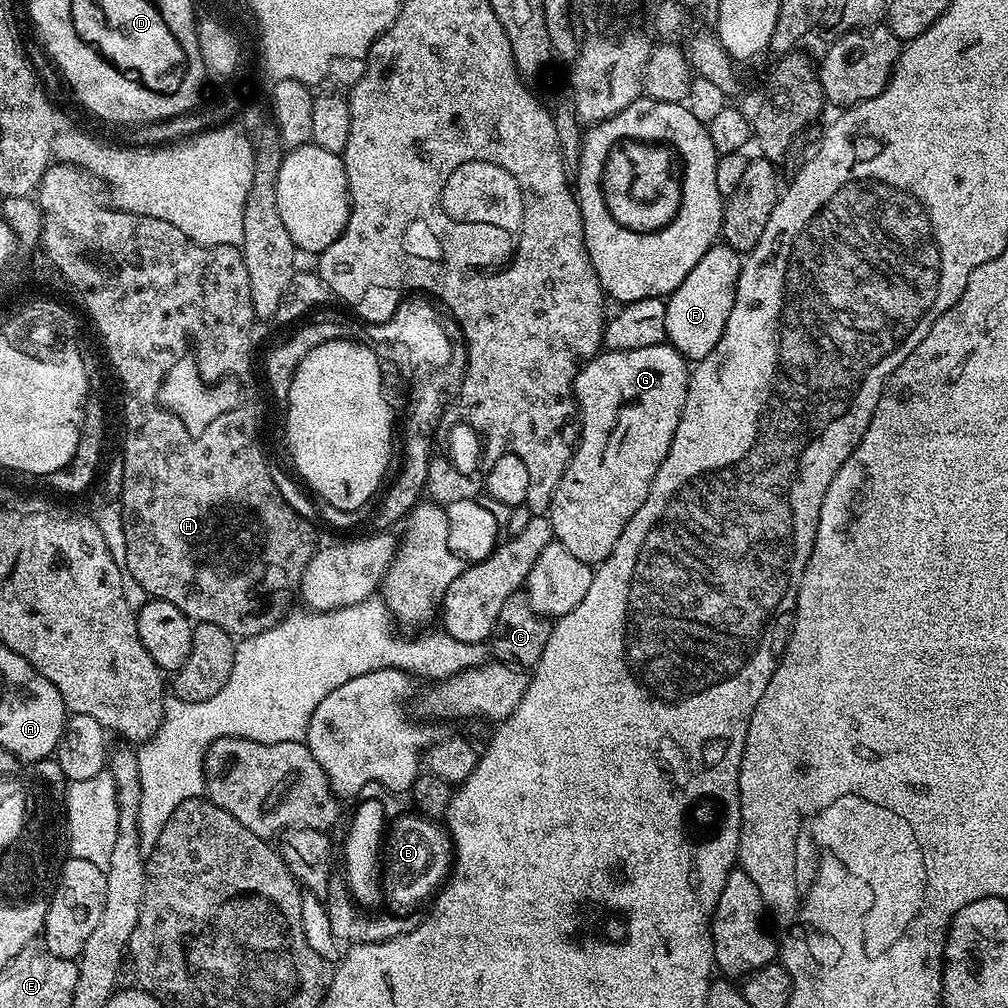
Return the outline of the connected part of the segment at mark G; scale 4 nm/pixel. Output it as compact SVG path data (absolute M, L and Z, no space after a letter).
M667 342L655 344L654 346L642 346L642 350L622 350L621 352L604 350L580 367L580 373L578 373L576 380L572 384L578 409L579 424L576 451L573 452L566 470L554 490L552 501L546 513L546 519L552 527L555 543L566 546L566 550L570 550L570 554L574 554L574 558L582 558L582 562L599 566L614 550L614 542L618 542L618 538L622 538L622 530L626 530L626 522L630 522L630 518L634 518L634 510L638 510L638 506L642 506L642 502L646 502L646 494L658 474L660 463L666 458L666 454L670 450L674 430L678 430L678 422L682 418L682 410L686 406L689 375L689 361L685 360L684 355L677 348L672 347Z

